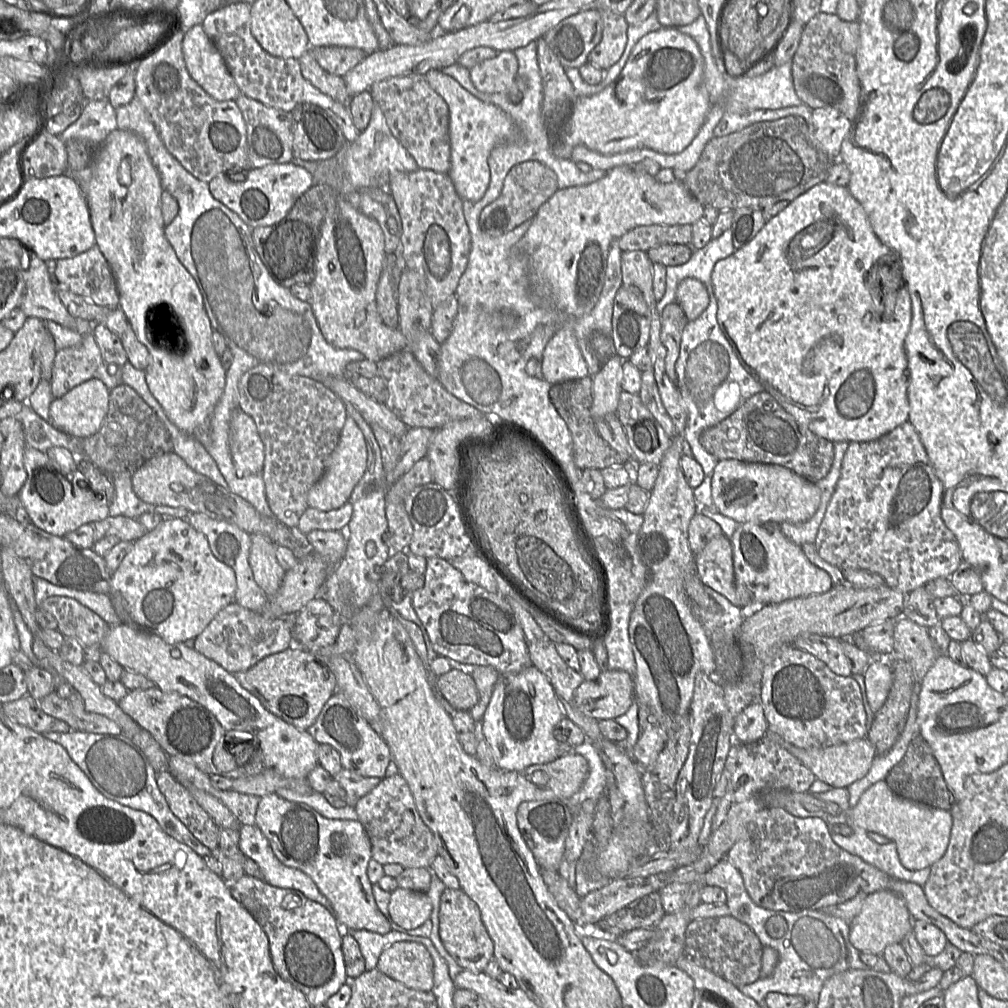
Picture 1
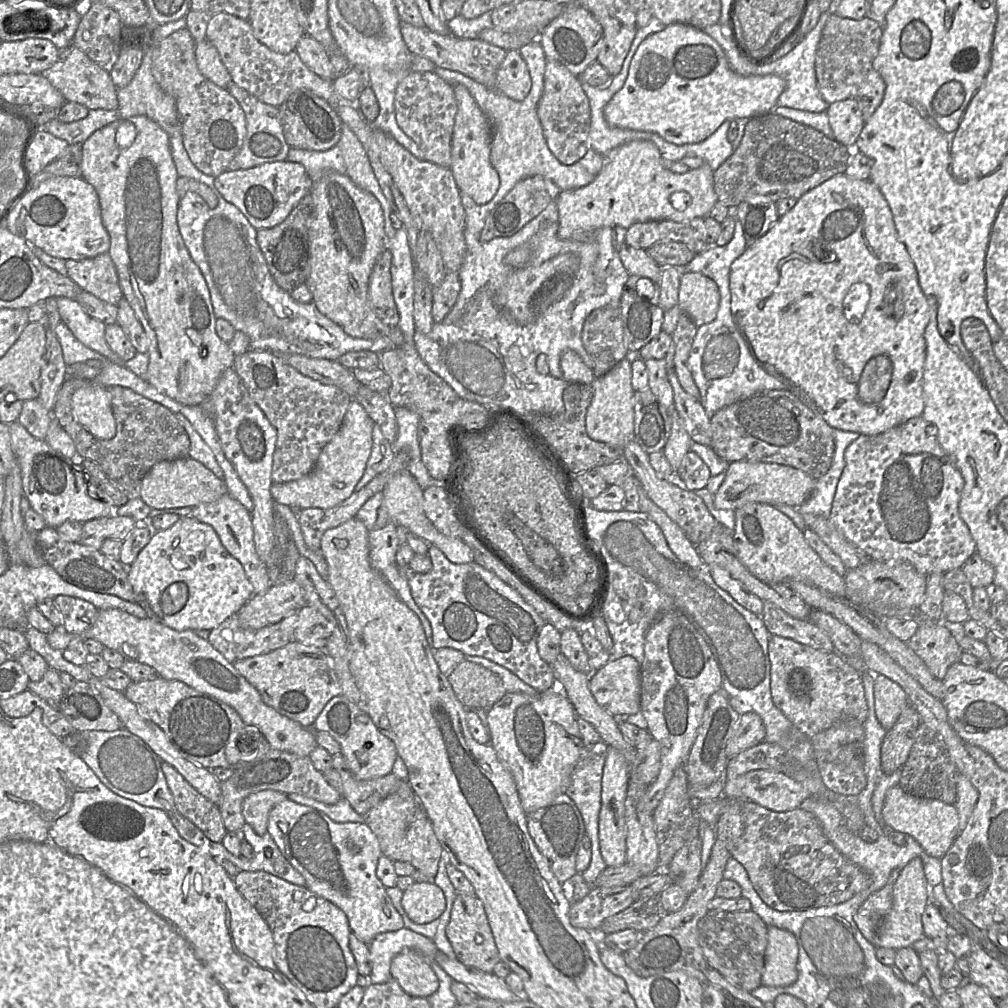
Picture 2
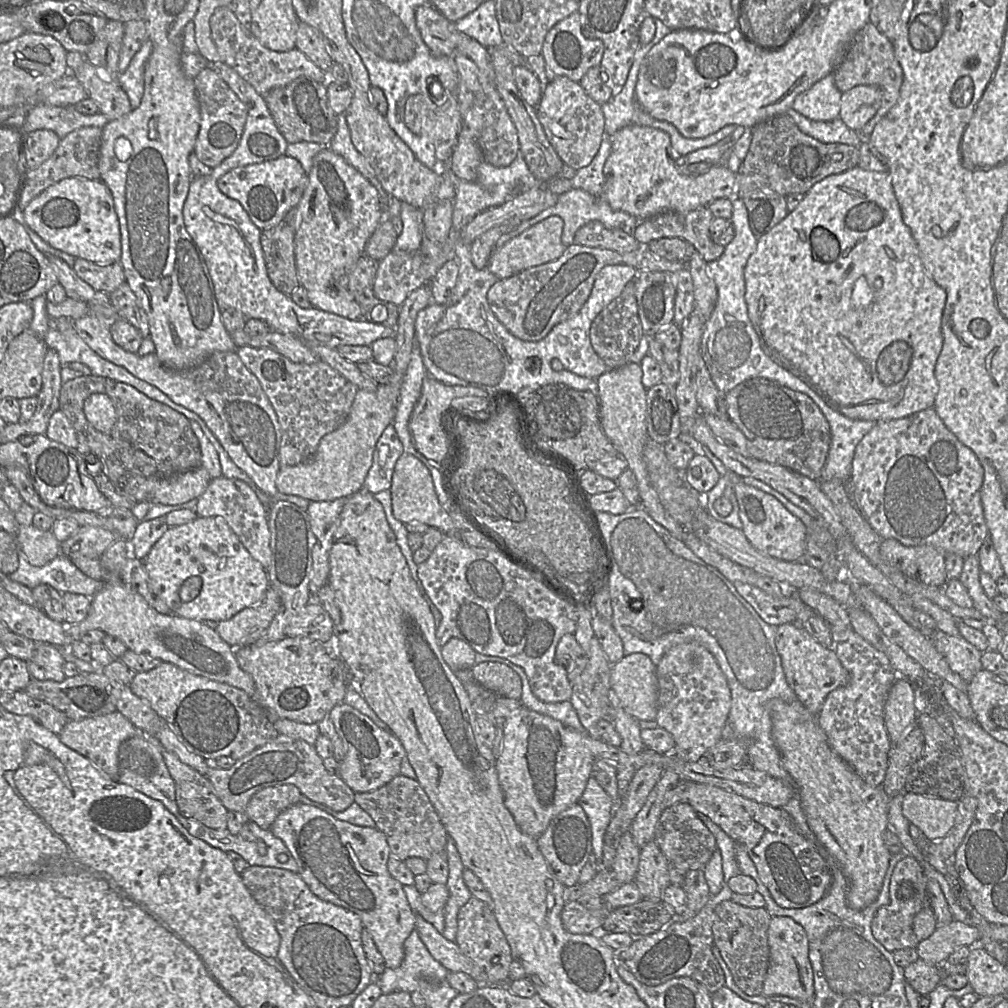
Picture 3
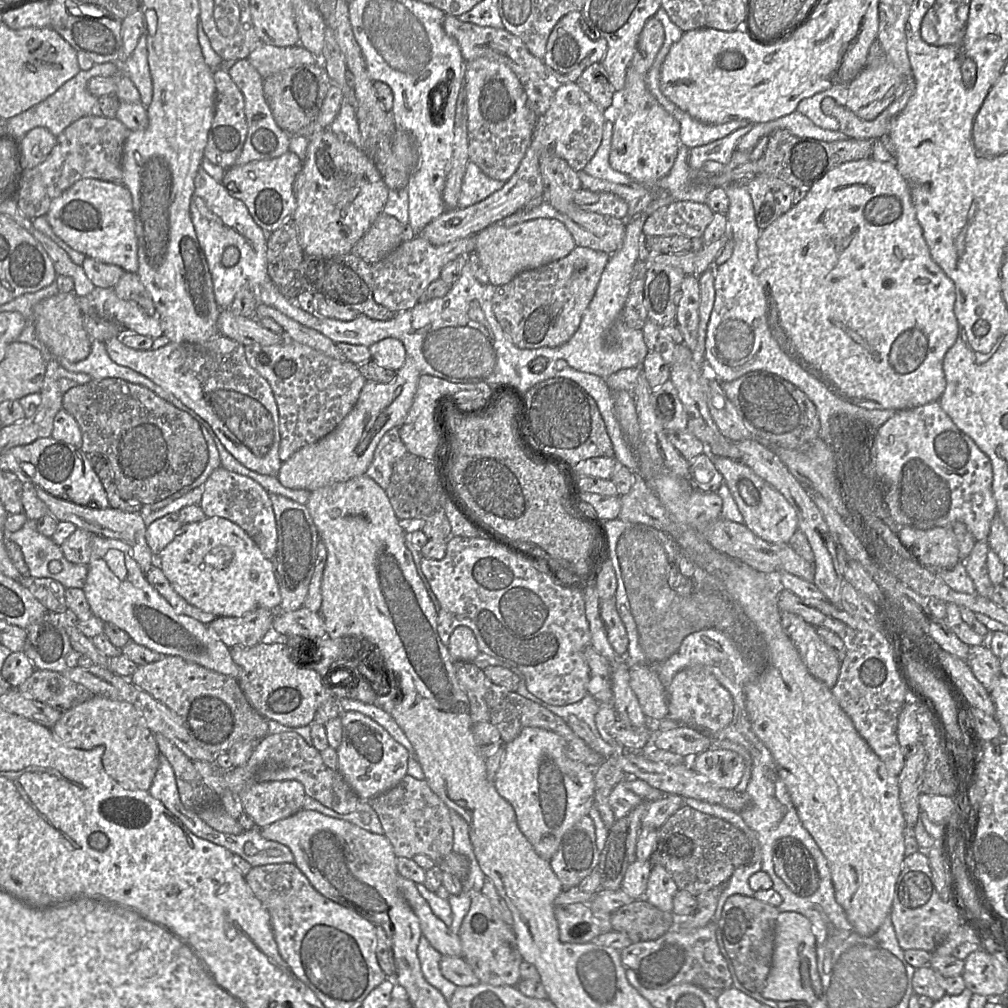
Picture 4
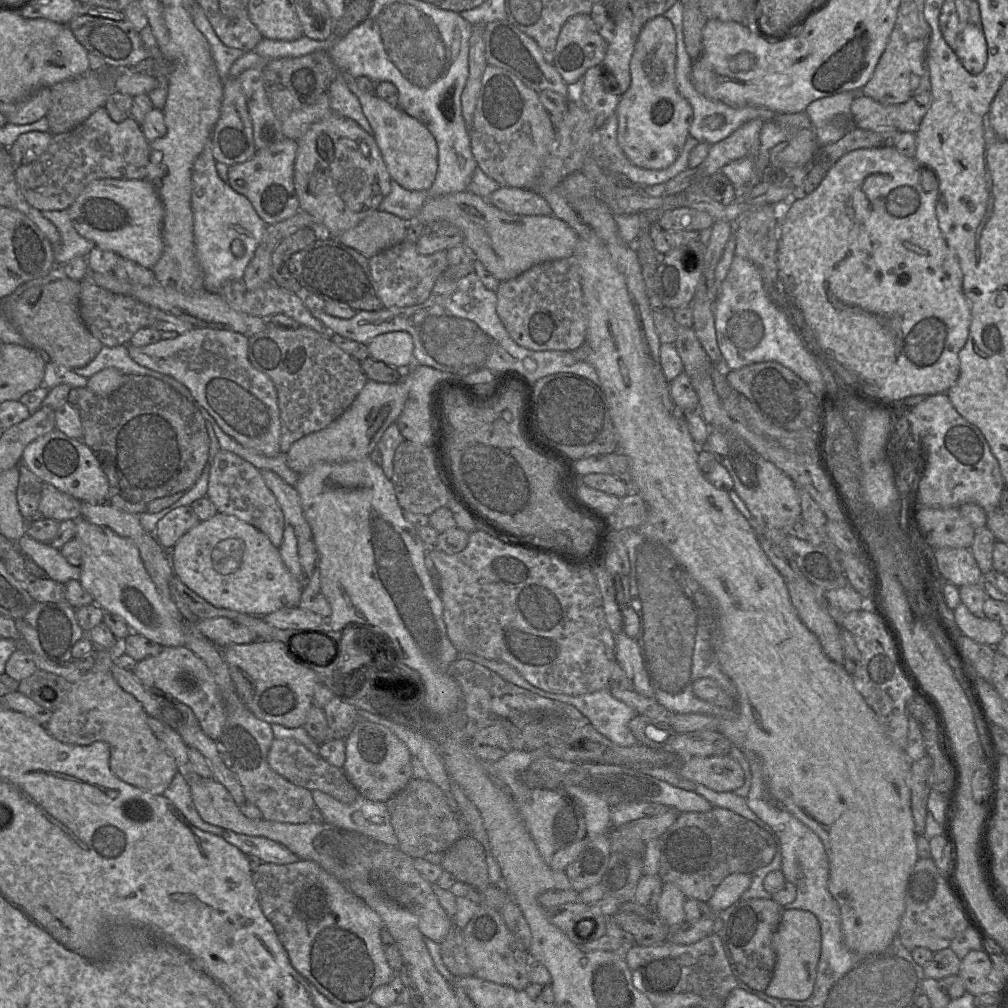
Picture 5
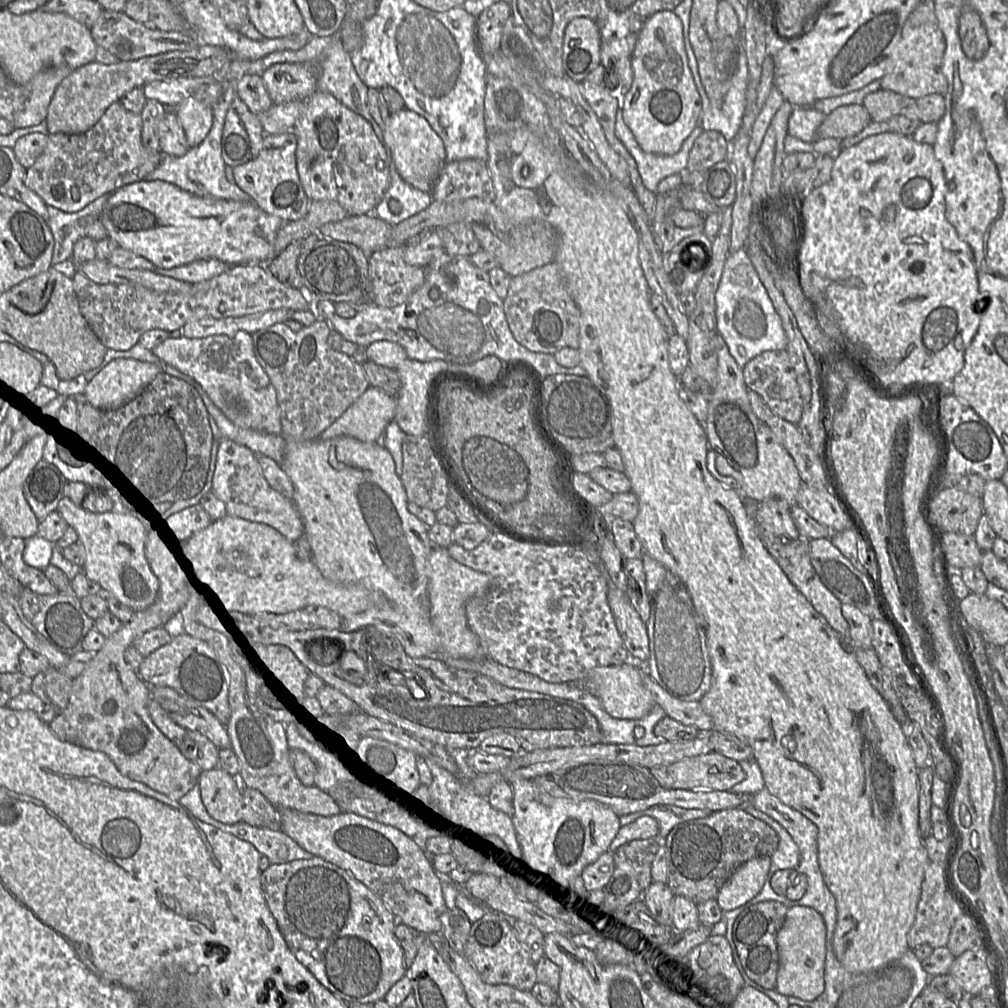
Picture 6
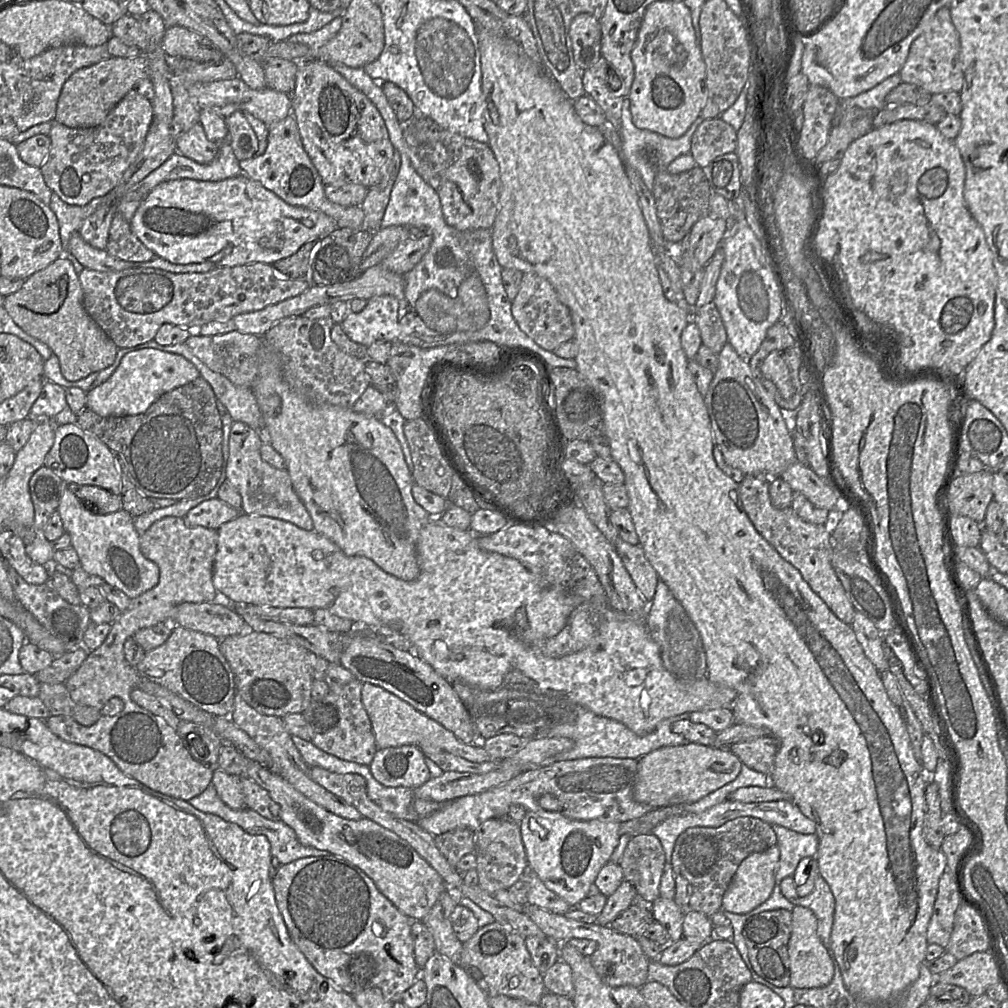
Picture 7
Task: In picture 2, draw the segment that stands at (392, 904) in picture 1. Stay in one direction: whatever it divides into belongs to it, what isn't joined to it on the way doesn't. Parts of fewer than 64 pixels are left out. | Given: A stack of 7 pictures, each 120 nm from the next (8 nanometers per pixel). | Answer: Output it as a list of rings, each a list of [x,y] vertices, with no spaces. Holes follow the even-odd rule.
[[[433,881],[415,882],[403,891],[401,904],[411,921],[427,924],[444,912],[446,898],[442,889]]]

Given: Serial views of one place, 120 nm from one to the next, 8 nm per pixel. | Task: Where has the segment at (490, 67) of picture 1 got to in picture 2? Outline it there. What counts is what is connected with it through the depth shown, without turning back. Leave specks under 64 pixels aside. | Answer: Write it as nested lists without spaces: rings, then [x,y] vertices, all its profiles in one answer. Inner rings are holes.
[[[509,50],[497,70],[495,89],[515,101],[524,100],[532,86],[530,73],[519,51]]]

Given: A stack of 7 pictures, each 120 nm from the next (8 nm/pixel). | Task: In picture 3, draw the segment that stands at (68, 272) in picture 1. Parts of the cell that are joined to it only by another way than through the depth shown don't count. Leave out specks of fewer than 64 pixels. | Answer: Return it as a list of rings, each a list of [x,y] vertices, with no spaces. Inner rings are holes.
[[[76,258],[73,269],[78,277],[93,289],[106,293],[108,296],[125,282],[125,274],[120,262],[99,265]]]

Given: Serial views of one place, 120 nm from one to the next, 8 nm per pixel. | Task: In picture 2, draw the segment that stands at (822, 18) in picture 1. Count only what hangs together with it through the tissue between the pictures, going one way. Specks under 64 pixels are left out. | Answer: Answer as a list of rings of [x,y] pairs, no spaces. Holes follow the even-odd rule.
[[[833,13],[822,30],[816,51],[815,73],[821,97],[828,104],[848,98],[855,99],[859,104],[864,122],[881,104],[885,93],[885,82],[873,68],[882,32],[881,25],[866,16],[854,20]]]

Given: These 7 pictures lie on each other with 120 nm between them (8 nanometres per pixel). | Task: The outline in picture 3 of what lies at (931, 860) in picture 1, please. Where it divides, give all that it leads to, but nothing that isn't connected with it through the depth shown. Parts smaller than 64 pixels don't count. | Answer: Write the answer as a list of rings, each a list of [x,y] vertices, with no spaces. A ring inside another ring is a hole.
[[[905,792],[902,813],[916,825],[930,841],[939,841],[948,835],[955,824],[958,801]]]

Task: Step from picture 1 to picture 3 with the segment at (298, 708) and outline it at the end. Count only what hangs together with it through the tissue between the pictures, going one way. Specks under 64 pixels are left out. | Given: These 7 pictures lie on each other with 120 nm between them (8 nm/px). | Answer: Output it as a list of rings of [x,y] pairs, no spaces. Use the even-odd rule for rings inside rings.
[[[286,636],[277,642],[252,644],[234,648],[239,667],[248,673],[255,683],[255,701],[278,718],[305,724],[319,723],[337,704],[343,702],[349,681],[349,669],[332,648],[333,643],[323,644],[307,637]]]

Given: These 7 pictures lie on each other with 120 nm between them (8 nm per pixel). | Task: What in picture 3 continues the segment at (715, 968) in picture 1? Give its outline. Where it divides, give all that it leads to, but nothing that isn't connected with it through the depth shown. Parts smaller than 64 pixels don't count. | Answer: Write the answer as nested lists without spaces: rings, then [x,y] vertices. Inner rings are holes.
[[[725,900],[713,911],[713,944],[728,966],[735,984],[749,996],[762,995],[769,967],[768,928],[772,916],[765,907],[745,907]]]

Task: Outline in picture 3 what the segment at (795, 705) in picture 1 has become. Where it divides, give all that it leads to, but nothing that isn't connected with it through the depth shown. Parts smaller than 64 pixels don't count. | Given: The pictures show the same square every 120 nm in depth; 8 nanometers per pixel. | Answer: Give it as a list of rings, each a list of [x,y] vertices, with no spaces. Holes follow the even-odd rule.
[[[794,623],[779,625],[775,627],[774,634],[775,647],[780,656],[787,683],[794,691],[796,700],[817,716],[826,696],[848,682],[848,671],[832,648],[818,643],[800,625]]]

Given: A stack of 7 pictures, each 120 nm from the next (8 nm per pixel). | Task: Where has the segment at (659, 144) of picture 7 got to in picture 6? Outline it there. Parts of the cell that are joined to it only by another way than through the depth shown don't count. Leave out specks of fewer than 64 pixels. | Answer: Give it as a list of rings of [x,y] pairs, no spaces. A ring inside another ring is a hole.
[[[620,98],[616,113],[615,135],[634,158],[643,185],[650,192],[656,193],[657,186],[663,179],[673,174],[678,174],[687,168],[690,150],[703,129],[700,125],[697,125],[683,142],[681,149],[674,155],[666,156],[646,153],[641,149],[633,133],[625,124],[622,108],[623,103]]]

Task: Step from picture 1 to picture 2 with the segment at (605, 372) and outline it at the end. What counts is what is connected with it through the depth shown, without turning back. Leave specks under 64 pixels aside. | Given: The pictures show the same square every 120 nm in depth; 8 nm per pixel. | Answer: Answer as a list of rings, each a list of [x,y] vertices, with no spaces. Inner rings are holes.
[[[625,357],[608,373],[592,382],[593,398],[586,413],[586,431],[595,441],[606,443],[620,451],[634,440],[634,390],[631,384],[631,362]]]

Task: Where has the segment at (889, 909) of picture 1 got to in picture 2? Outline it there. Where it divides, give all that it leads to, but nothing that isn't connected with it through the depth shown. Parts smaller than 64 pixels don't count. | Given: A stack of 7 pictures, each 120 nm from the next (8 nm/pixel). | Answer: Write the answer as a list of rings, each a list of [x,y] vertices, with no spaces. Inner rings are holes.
[[[916,857],[901,869],[894,883],[892,907],[878,928],[876,947],[897,950],[911,947],[914,942],[925,937],[921,917],[930,901],[930,887],[925,877],[923,861]]]

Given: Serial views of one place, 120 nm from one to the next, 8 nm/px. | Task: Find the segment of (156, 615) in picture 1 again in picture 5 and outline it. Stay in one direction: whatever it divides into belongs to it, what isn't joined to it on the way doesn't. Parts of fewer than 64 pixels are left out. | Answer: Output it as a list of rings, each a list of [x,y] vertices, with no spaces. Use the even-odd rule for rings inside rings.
[[[217,513],[212,518],[200,521],[187,531],[169,551],[174,576],[217,608],[240,613],[265,616],[284,608],[298,607],[304,584],[295,578],[284,565],[279,549],[254,526],[235,516]]]

